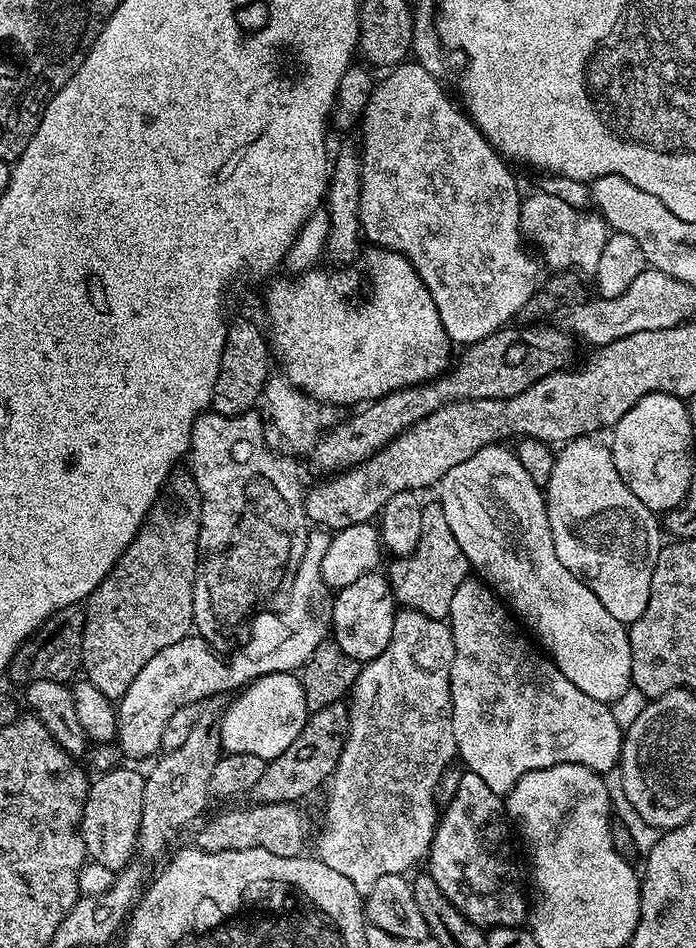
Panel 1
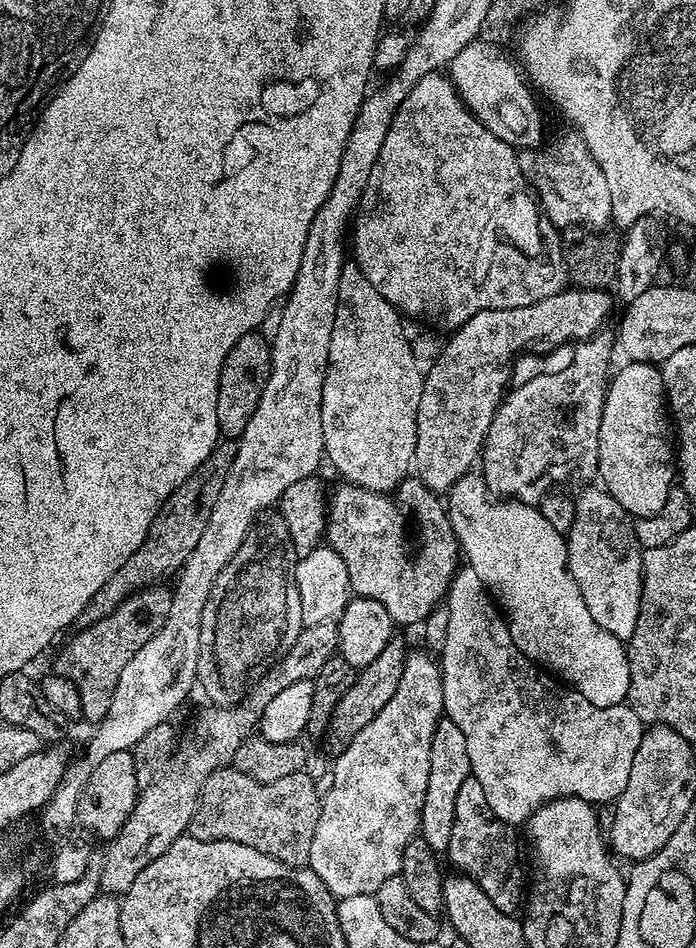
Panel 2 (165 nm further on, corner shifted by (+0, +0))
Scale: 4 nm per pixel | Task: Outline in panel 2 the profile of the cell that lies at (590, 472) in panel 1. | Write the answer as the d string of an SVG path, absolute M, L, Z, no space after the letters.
M603 487L588 488L575 497L576 513L573 525L566 533L568 572L580 587L590 618L627 642L638 626L642 598L642 558L644 549L636 536L633 517Z

